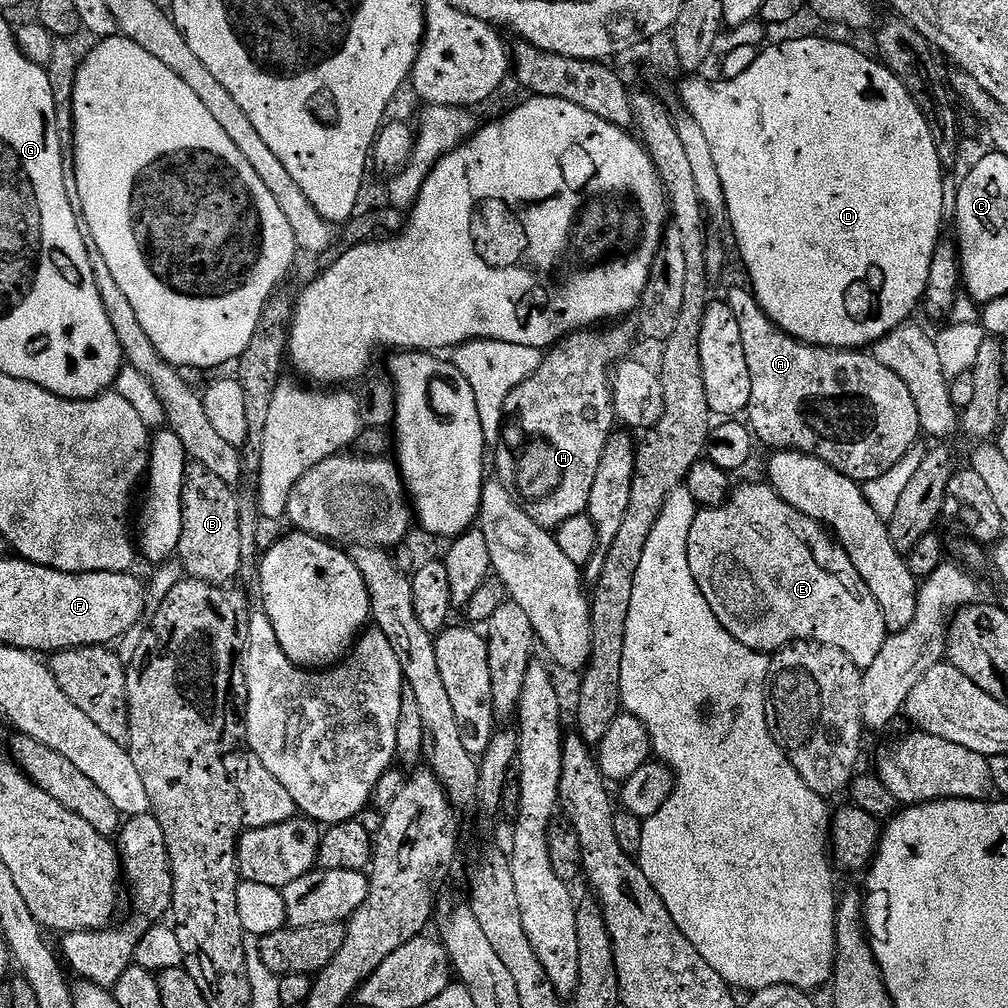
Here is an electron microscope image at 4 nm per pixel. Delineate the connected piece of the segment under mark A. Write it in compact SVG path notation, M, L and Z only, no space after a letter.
M747 287L730 289L726 303L738 321L742 351L746 353L746 366L750 366L750 402L746 420L759 443L761 440L769 444L772 450L817 456L834 470L846 474L846 478L857 482L882 478L886 470L898 466L906 453L917 447L919 440L916 439L922 436L918 406L914 406L906 382L902 382L894 370L886 370L875 355L864 350L819 348L817 344L795 340L764 313Z

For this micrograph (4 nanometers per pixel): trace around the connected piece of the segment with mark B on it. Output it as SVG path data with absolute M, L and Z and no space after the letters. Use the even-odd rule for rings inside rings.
M189 463L182 486L182 538L178 564L191 579L228 586L240 575L241 535L238 526L237 493L206 466ZM188 571L188 572L187 572Z

